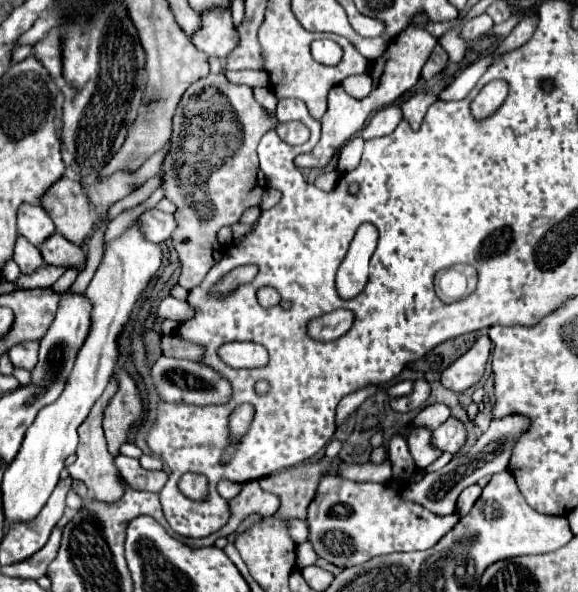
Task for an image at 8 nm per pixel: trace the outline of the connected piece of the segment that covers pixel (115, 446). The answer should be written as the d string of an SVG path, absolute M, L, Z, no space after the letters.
M123 369L113 373L117 381L117 393L111 397L103 413L103 431L111 455L119 455L119 447L127 441L129 427L141 421L141 397L135 381Z

